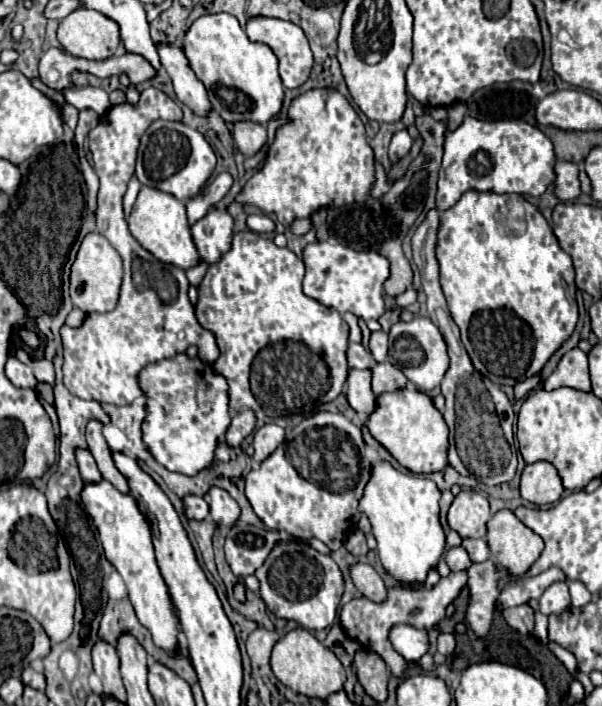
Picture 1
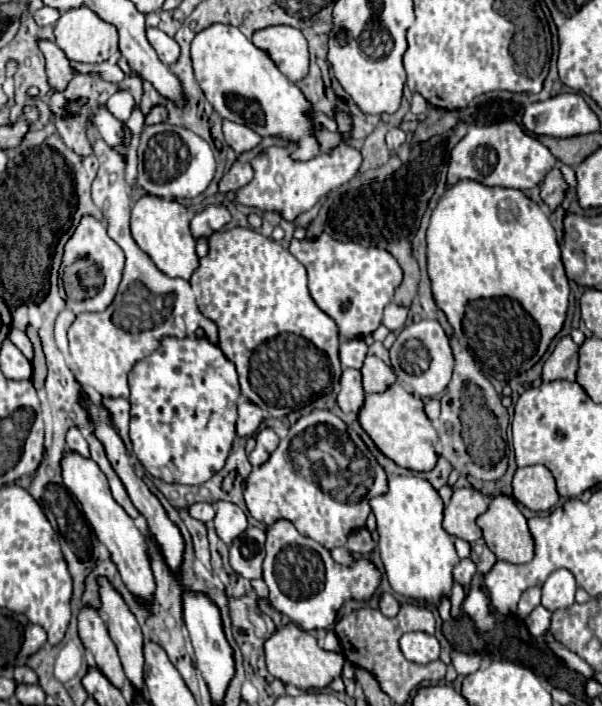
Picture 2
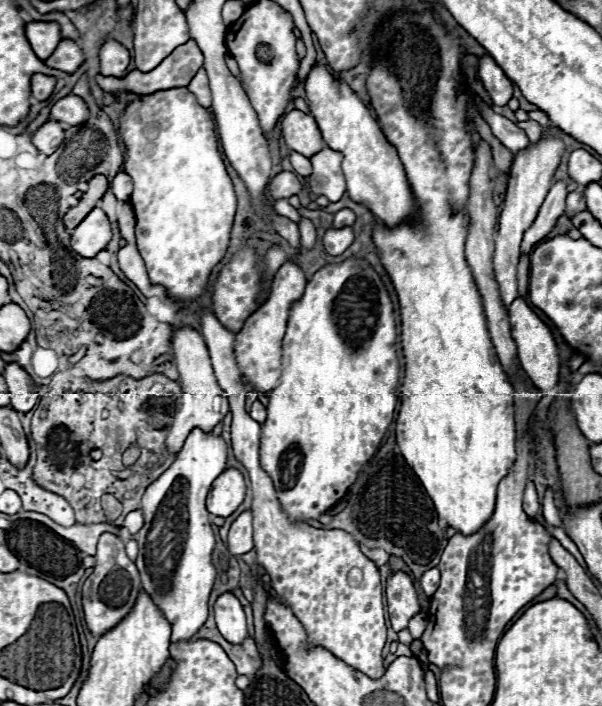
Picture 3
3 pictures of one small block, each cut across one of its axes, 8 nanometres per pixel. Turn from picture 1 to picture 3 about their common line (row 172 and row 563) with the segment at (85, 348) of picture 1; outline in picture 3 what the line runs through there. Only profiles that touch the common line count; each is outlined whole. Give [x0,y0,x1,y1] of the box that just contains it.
[82,532,140,636]

